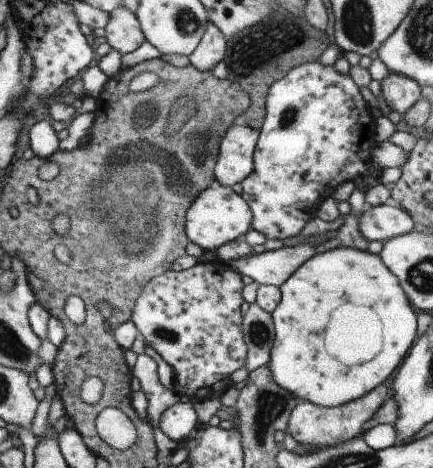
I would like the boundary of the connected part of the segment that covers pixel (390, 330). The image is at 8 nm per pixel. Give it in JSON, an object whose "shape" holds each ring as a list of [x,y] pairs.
{"shape":[[[351,247],[332,248],[322,253],[315,253],[309,257],[282,285],[281,301],[273,309],[271,318],[273,321],[274,339],[269,351],[269,362],[267,369],[270,370],[272,379],[286,391],[289,391],[298,401],[309,401],[310,403],[327,408],[336,407],[349,401],[362,397],[373,387],[382,383],[396,367],[400,365],[402,358],[407,354],[416,329],[417,312],[407,300],[406,294],[399,286],[399,279],[383,264],[378,254],[368,253],[368,250],[359,250]]]}

